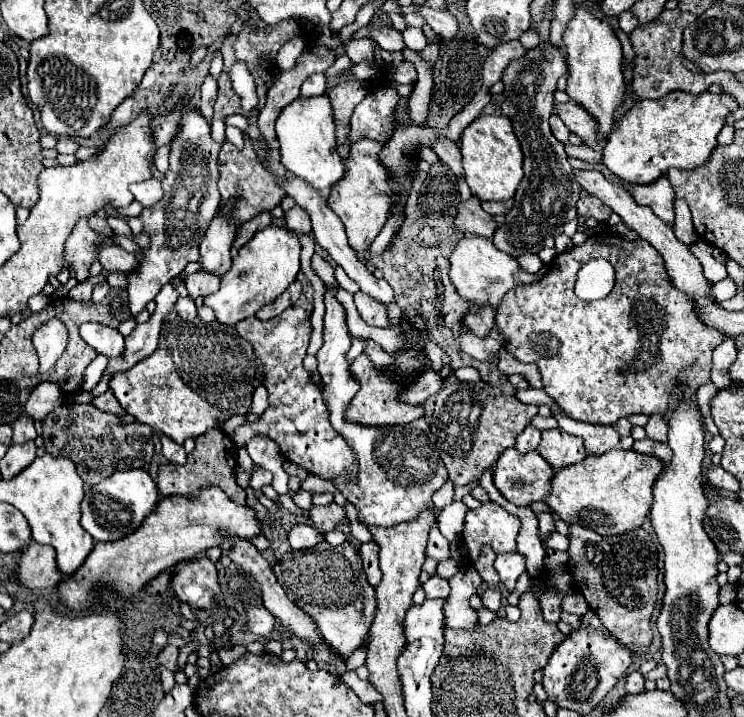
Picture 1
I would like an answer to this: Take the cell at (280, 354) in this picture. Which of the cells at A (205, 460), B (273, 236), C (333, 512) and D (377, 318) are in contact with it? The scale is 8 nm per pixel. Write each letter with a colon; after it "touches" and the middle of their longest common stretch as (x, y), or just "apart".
A: touches (233, 440)
B: touches (245, 318)
C: apart
D: apart

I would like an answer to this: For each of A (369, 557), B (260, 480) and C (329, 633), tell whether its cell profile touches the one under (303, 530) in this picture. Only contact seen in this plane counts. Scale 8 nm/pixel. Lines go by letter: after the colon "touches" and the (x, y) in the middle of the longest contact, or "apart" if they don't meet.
A: apart
B: apart
C: touches (308, 548)

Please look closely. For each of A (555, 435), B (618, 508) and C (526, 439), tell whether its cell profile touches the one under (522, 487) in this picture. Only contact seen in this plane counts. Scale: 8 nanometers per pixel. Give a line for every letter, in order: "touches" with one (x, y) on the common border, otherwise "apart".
A: touches (545, 459)
B: touches (550, 486)
C: touches (523, 452)

